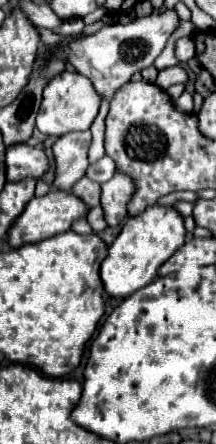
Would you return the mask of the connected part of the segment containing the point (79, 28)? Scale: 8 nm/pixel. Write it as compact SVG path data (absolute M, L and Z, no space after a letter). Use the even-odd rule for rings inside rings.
M82 18L72 19L69 21L64 21L62 25L53 30L54 33L61 35L77 35L83 31L85 23Z

